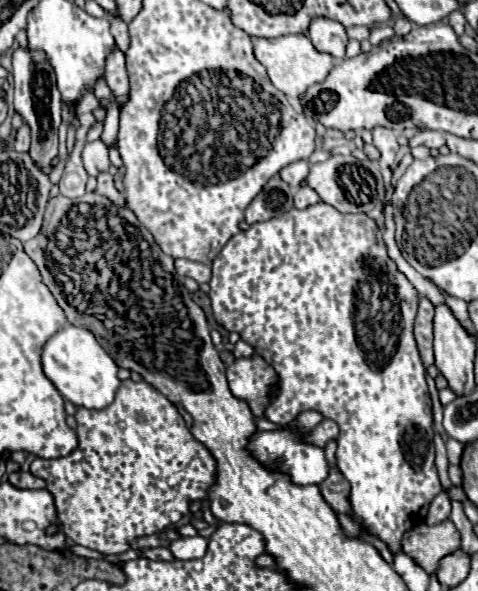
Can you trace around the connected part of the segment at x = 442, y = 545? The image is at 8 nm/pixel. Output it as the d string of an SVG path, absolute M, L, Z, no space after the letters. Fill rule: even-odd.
M452 521L440 525L420 523L408 531L402 539L402 553L412 557L426 573L438 569L438 561L460 547L460 535Z

